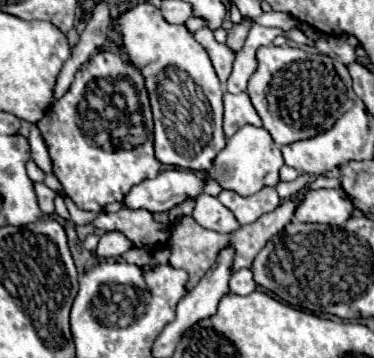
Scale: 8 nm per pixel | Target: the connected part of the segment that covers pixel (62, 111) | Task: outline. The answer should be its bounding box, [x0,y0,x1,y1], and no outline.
[38,51,160,213]

